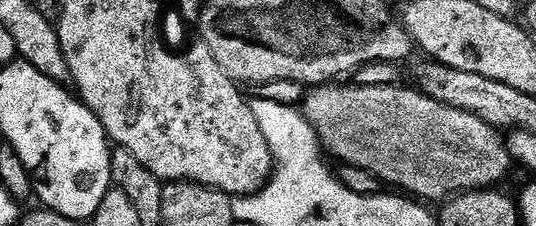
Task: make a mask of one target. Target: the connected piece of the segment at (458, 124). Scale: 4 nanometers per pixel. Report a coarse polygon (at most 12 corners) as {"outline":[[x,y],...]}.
{"outline":[[313,87],[323,151],[427,203],[497,187],[507,139],[417,88]]}

